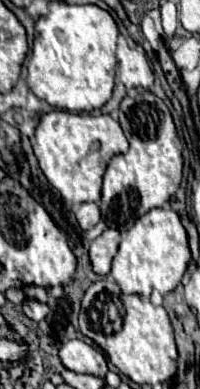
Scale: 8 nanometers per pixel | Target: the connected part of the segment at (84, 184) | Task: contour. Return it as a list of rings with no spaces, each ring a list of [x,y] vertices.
[[[50,111],[42,115],[36,127],[36,147],[34,155],[44,171],[48,183],[60,191],[68,203],[88,203],[100,201],[102,175],[108,161],[114,155],[128,151],[128,139],[122,133],[118,121],[102,113],[70,113],[70,111]]]

